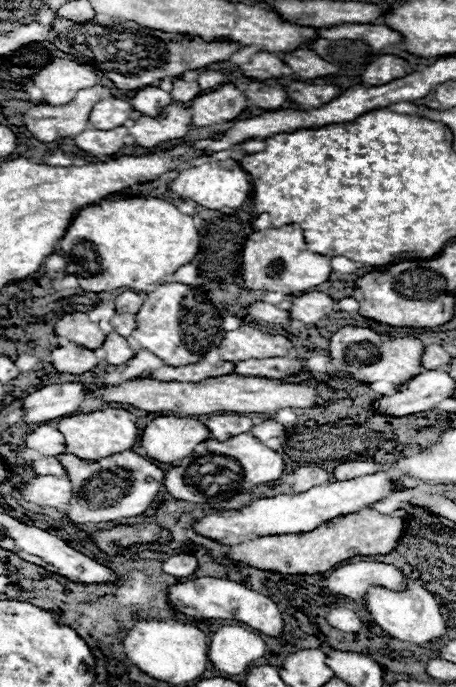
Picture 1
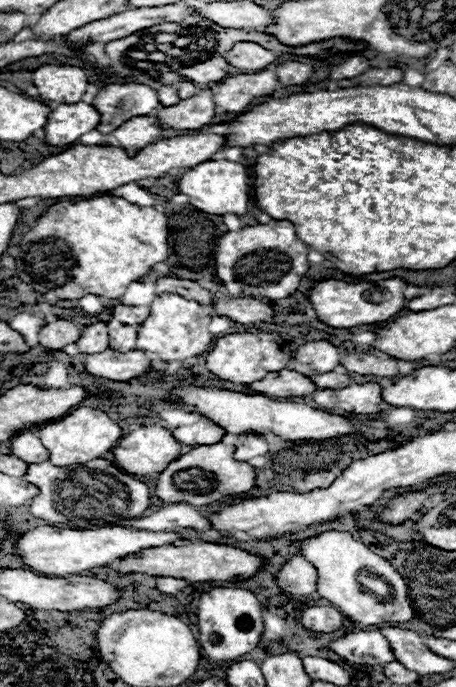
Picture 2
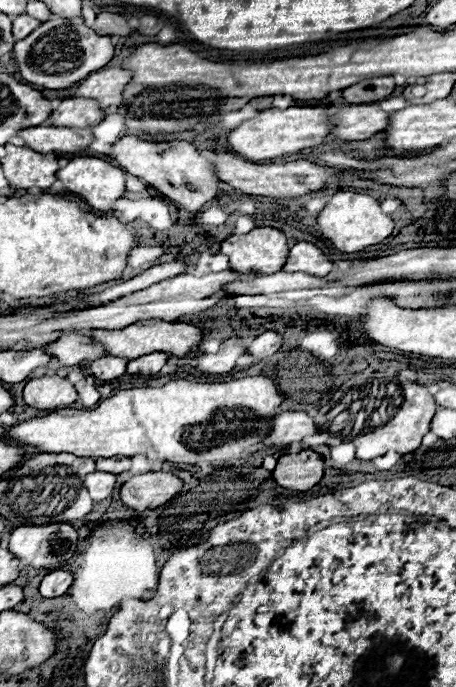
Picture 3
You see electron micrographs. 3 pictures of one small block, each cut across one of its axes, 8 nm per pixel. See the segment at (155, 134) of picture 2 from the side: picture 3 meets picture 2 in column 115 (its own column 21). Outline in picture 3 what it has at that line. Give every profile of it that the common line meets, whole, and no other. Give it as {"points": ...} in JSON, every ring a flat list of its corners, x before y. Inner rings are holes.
{"points":[[32,126,30,130,18,132,24,138,24,146,36,152,62,152,74,154,86,150,94,136,92,128,54,128,54,126]]}

